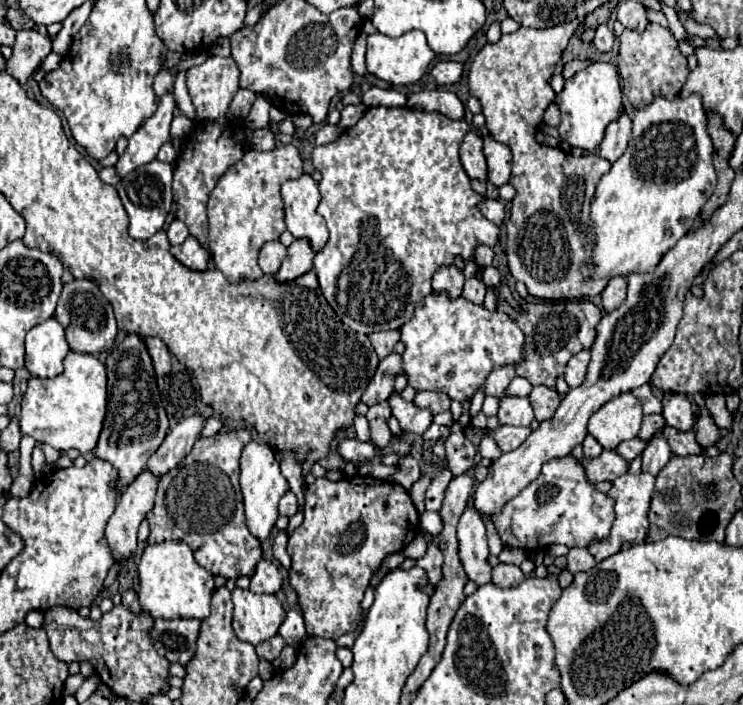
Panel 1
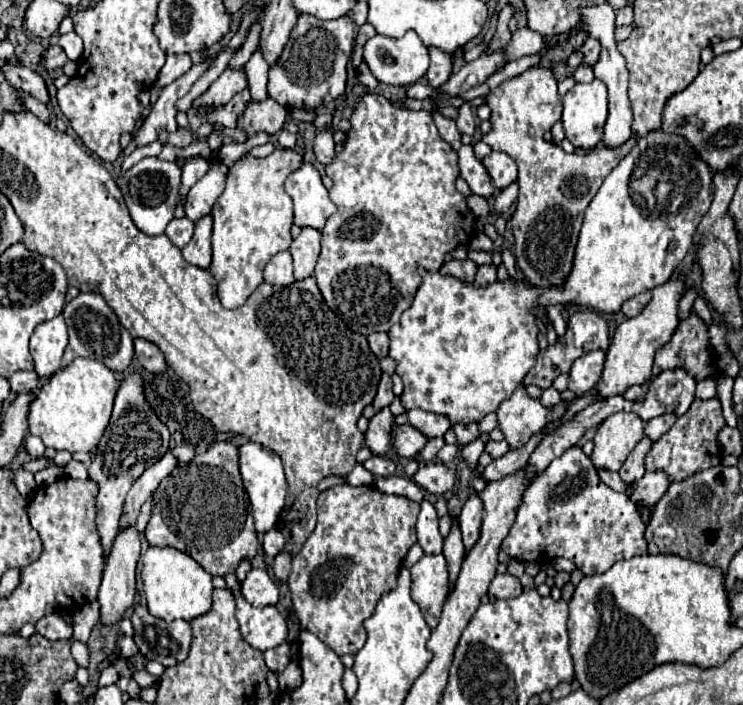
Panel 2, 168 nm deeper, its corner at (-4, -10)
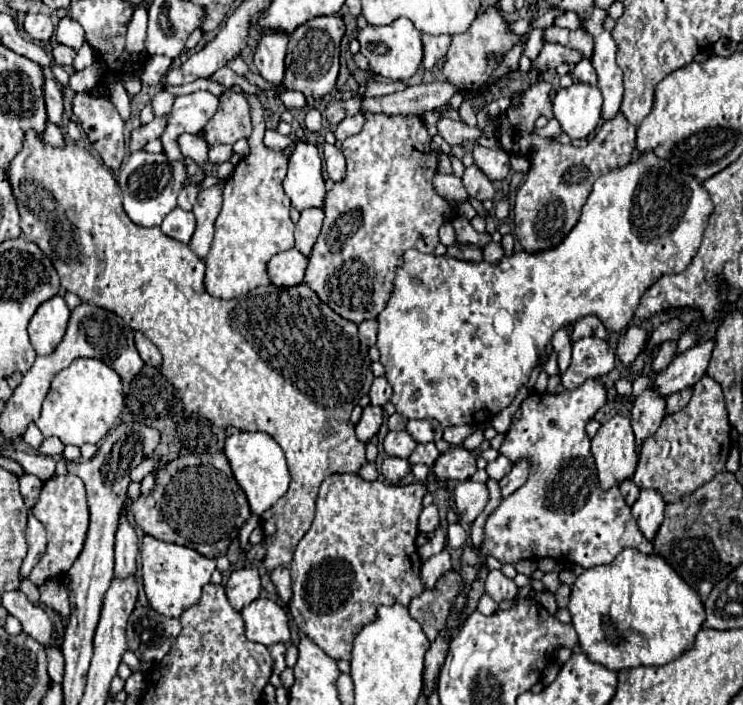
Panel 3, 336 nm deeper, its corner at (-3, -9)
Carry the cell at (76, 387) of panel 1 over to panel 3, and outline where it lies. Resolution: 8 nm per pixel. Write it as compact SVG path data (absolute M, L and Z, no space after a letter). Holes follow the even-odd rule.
M75 359L67 369L59 371L43 401L41 417L35 425L45 437L59 437L63 445L99 443L115 425L123 409L123 389L119 375L97 359Z

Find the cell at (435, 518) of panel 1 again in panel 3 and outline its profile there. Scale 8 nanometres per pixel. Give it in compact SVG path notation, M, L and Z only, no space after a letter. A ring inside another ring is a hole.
M459 523L449 524L447 529L448 546L453 549L462 548L467 539L467 532Z

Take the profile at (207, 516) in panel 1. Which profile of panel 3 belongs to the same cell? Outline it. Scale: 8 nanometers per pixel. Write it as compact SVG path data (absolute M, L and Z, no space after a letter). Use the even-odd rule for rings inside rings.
M223 451L217 453L203 453L203 455L187 455L179 457L171 463L167 463L163 469L155 473L155 489L149 497L139 497L135 505L131 505L135 523L151 537L189 547L209 559L217 559L219 555L225 555L229 551L231 541L239 535L241 527L249 521L251 511L245 493L237 485L233 471L229 467L229 461Z

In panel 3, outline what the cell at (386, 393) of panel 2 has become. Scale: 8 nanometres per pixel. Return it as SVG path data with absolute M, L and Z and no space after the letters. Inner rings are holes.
M377 377L371 385L369 397L371 397L371 405L385 405L393 395L393 389L389 385L389 381L385 377Z

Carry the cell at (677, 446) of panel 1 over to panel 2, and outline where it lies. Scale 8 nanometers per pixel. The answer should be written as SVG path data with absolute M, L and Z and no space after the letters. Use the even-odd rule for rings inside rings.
M696 398L692 402L692 406L688 408L688 414L680 416L674 422L674 426L652 444L652 448L646 456L646 472L664 470L668 474L670 482L680 482L700 470L720 464L722 448L718 444L718 432L724 426L726 426L726 422L722 416L720 400L718 398L710 398L710 400Z

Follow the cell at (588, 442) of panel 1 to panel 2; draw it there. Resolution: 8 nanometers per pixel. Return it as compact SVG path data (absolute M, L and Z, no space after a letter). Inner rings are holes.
M598 470L598 476L600 476L600 480L602 480L606 486L610 486L610 488L614 488L614 490L618 490L618 492L626 492L626 490L628 490L628 484L622 482L622 478L620 478L618 472Z

